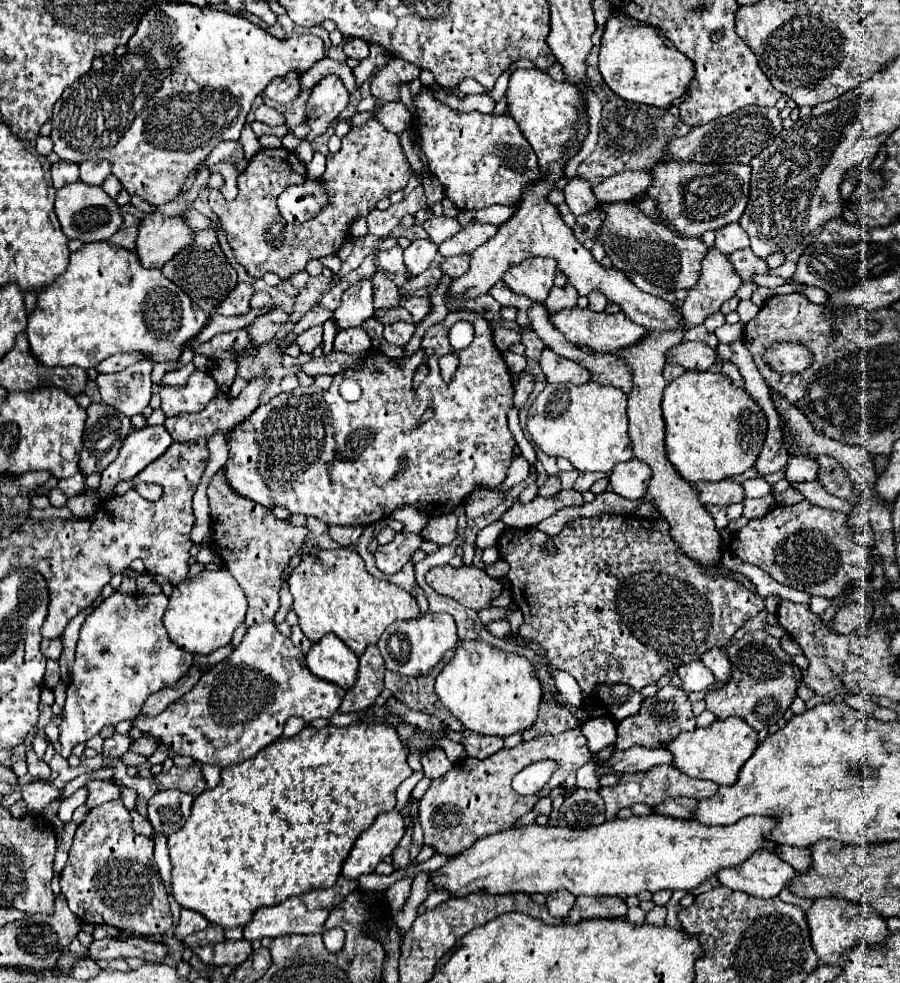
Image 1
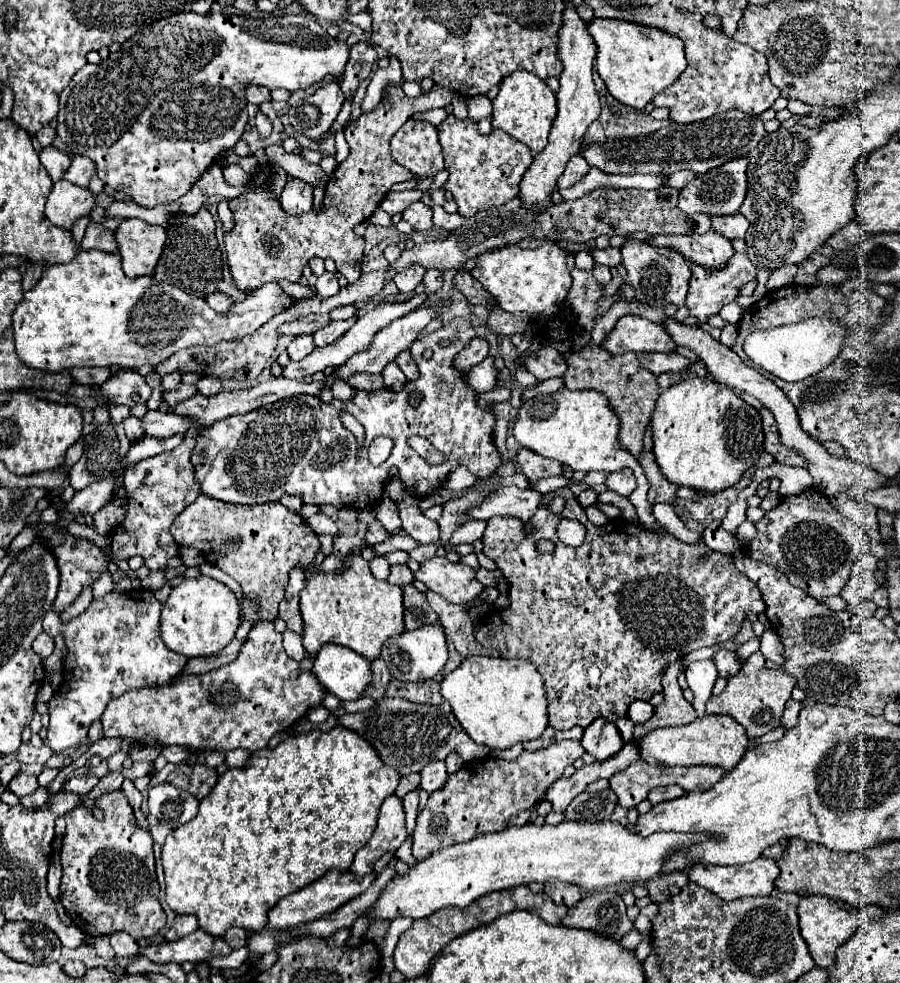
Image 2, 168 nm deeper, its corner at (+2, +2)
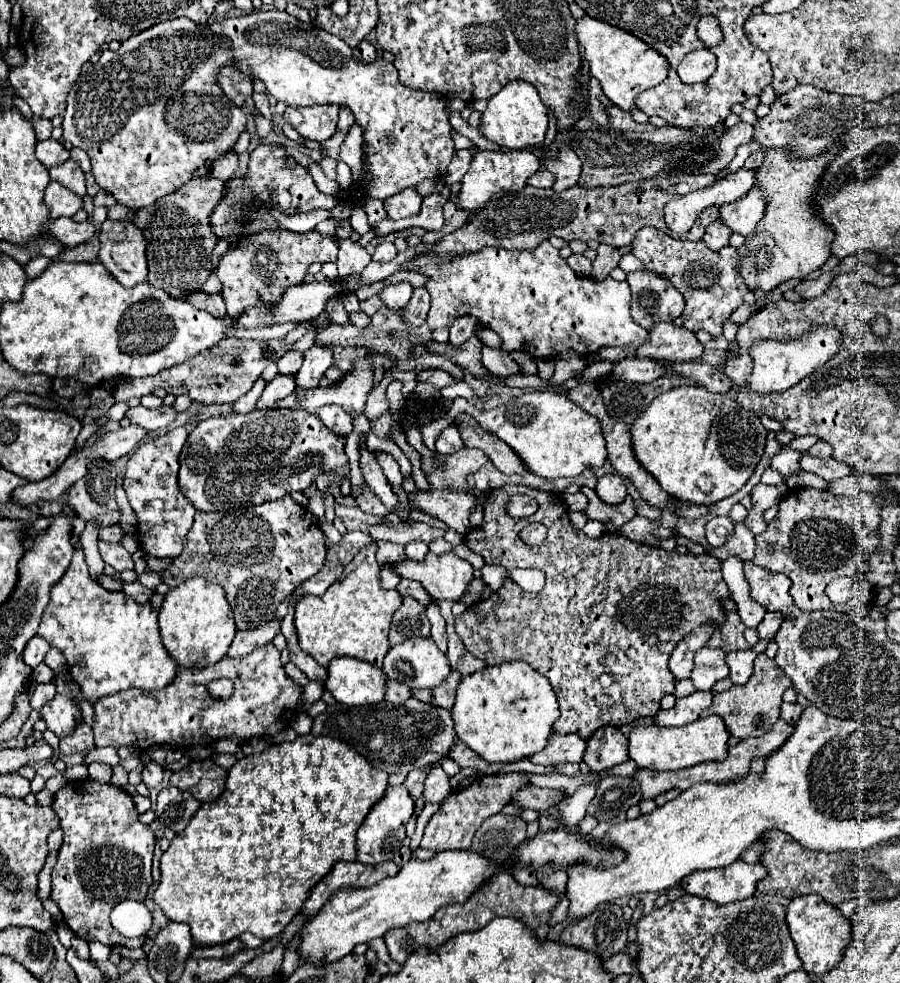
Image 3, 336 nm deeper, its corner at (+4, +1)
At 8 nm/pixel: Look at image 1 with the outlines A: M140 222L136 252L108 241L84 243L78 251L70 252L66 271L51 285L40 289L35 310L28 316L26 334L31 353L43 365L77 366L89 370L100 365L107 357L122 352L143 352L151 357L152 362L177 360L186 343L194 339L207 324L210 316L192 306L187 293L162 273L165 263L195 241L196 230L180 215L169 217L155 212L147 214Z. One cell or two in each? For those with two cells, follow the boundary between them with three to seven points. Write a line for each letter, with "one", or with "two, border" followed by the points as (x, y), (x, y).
A: two, border (136, 252), (138, 259), (145, 267), (161, 269)

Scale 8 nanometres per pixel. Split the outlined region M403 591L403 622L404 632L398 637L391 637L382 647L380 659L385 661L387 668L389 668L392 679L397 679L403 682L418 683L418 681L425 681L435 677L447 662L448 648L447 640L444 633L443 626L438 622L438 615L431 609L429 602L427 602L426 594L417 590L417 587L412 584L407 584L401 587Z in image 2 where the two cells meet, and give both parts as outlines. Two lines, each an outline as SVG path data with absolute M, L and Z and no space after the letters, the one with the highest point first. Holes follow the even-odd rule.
M412 584L402 586L401 590L403 591L404 631L414 631L421 626L438 622L438 615L431 609L426 594L419 592Z
M439 622L421 626L414 631L404 631L398 637L391 637L382 647L380 659L385 661L392 679L418 683L435 677L447 662L447 640Z

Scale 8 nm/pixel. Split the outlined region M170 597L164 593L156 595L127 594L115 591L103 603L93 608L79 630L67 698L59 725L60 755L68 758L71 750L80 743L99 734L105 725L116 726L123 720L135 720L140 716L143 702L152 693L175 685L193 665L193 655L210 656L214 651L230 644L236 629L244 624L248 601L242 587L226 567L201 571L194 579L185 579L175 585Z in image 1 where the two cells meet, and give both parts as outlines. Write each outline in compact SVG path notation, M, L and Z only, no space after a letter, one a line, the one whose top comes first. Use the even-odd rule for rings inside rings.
M226 567L201 571L194 579L185 579L175 585L168 597L163 624L175 645L192 655L210 656L214 651L230 644L236 629L244 624L248 601L242 587Z
M115 591L103 603L93 608L93 612L85 618L79 630L70 682L67 686L67 698L62 712L63 720L59 725L59 741L62 745L60 755L68 758L71 750L80 743L99 734L105 725L116 726L123 720L135 720L140 716L143 702L152 693L175 685L193 665L193 655L183 651L167 634L163 616L169 605L168 596L164 593L156 595L127 594Z

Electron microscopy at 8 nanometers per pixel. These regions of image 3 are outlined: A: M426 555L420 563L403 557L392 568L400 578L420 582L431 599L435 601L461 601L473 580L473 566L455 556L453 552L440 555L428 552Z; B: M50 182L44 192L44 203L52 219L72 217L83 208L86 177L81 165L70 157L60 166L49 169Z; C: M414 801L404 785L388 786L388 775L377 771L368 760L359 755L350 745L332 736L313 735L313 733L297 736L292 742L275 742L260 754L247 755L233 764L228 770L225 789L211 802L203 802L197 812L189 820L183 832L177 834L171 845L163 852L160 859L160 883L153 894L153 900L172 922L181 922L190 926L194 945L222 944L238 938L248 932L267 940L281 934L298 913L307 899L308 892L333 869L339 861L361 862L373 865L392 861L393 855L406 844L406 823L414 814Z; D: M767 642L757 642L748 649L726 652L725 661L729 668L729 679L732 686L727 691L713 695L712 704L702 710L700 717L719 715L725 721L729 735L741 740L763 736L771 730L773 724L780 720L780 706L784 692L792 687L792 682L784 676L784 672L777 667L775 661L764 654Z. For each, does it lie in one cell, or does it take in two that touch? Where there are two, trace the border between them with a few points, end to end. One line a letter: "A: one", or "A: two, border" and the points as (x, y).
A: one
B: two, border (50, 181), (58, 181), (81, 196)
C: two, border (388, 786), (384, 796), (370, 808), (356, 831), (356, 860)
D: two, border (763, 653), (753, 661), (752, 674), (746, 682), (732, 685)

